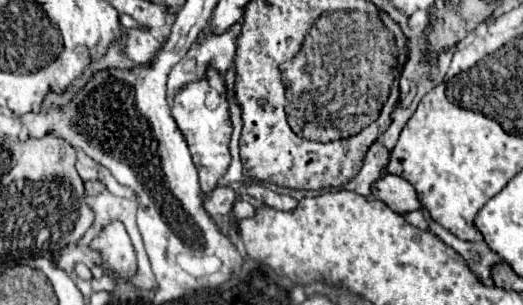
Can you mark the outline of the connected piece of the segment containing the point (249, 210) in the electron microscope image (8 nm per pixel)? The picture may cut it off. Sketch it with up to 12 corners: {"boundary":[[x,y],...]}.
{"boundary":[[238,200],[232,208],[236,220],[252,218],[256,208]]}

